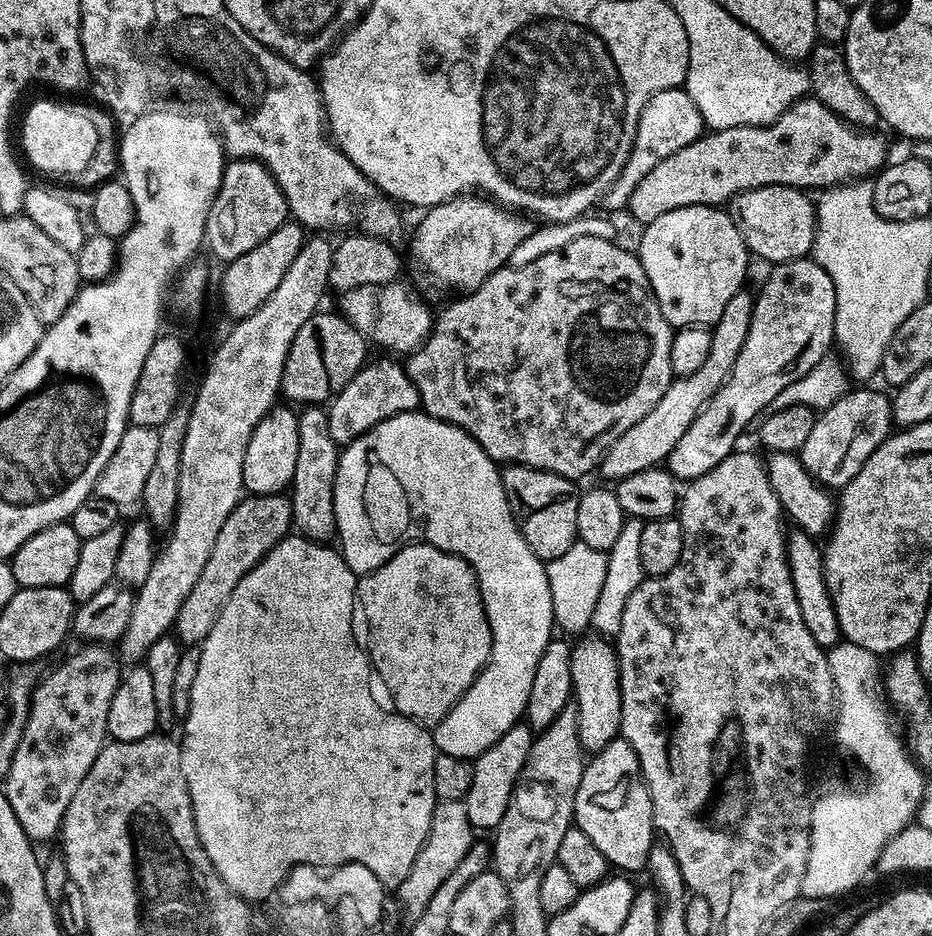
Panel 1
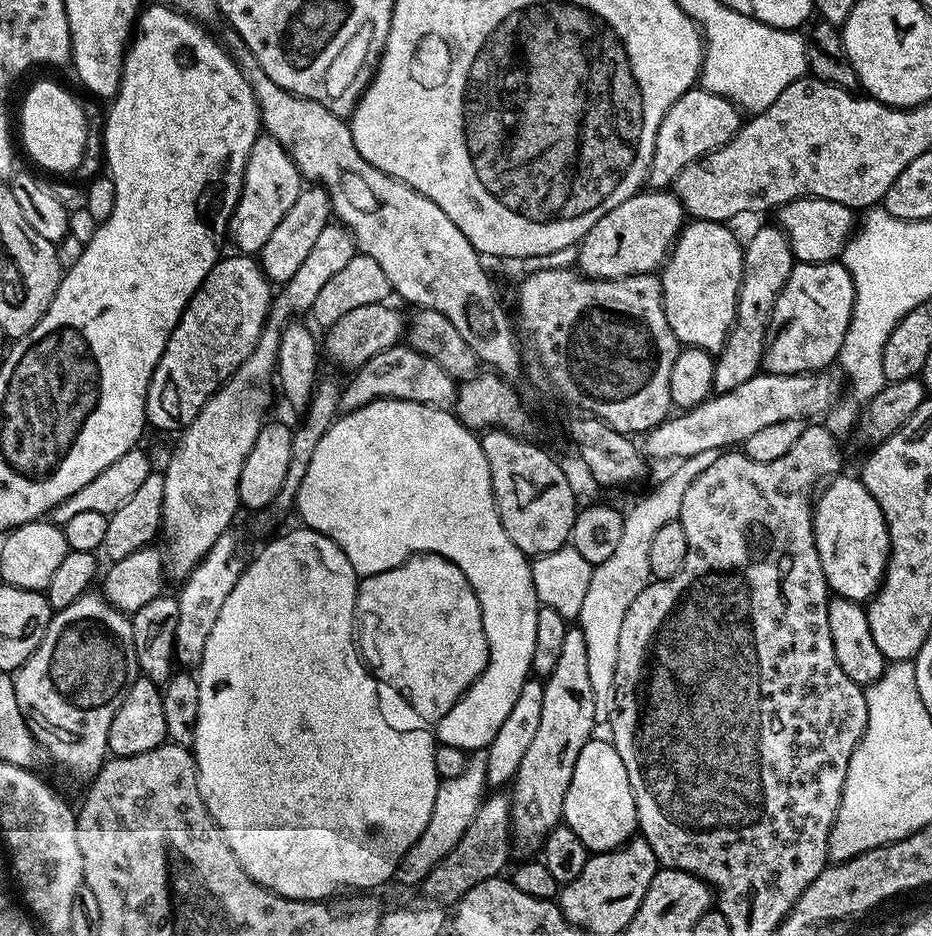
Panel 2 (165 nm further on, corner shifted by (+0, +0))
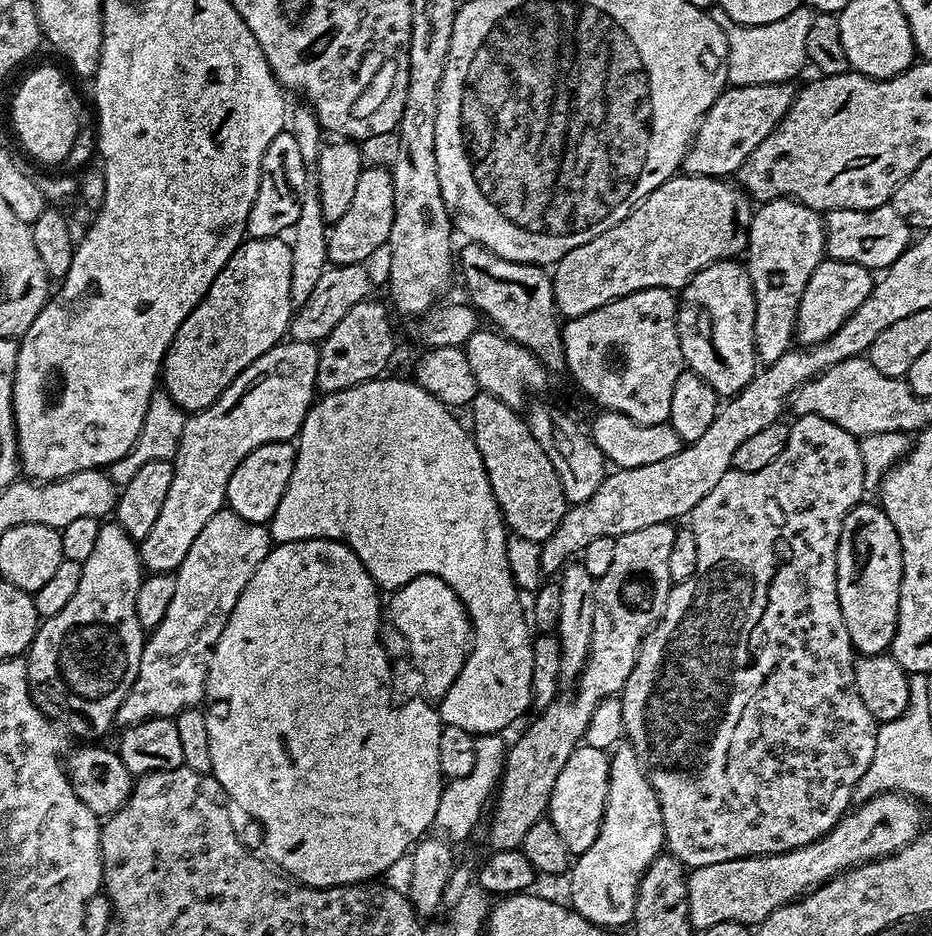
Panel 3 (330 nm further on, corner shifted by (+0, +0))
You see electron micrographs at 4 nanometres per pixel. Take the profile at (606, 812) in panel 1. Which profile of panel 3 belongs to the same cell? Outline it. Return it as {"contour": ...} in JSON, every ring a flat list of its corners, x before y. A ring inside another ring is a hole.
{"contour":[[581,743,574,754,566,758,566,766,562,766,558,782,554,782,554,794,550,794,546,816,554,822,554,830,562,834,562,842,566,842,569,853,579,854,590,850,594,838,598,838,606,806,606,790,610,782,609,759,607,751]]}

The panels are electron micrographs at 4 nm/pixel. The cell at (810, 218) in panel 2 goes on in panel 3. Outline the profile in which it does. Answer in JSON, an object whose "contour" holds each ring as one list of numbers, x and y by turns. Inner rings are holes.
{"contour":[[891,202,866,210,835,208,824,217,824,247,833,260,854,262,869,270,883,270,890,267,902,255,913,239,913,229,894,210]]}

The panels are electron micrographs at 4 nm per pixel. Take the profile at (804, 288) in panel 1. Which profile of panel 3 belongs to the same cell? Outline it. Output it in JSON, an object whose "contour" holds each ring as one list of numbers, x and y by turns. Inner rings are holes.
{"contour":[[831,258,821,260,814,274,810,274,810,282,806,282,806,290,802,290,802,302,798,302,795,343,807,346,830,338,830,334,834,334,834,330,838,330,838,326,842,326,862,302,866,302,873,283,873,273,860,264]]}

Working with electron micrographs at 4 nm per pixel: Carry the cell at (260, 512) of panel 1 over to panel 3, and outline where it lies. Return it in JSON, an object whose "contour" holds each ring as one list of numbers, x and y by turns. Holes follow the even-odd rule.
{"contour":[[376,298,358,302,358,306,353,306,342,317,342,322,330,330,328,337,320,341,316,386,321,393,341,392,387,373,384,371,396,352,396,336,392,333,392,320,388,317,389,305,385,304,379,304]]}

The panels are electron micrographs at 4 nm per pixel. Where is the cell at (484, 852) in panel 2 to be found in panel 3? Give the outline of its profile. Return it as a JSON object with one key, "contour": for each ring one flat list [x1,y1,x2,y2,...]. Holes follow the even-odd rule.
{"contour":[[671,523,646,526,642,530,630,530,630,534,615,537,614,562,610,562,606,574,596,580,594,590,594,631,590,634,590,654,582,674,576,680,572,692,561,695,550,706,539,713,540,716,516,741,511,741,504,757,504,768,498,777,498,787,494,792,496,809,492,812,492,825,488,828,488,840,495,850,519,848,526,838,530,826,534,822,545,819,550,794,554,794,554,782,558,782,558,774,562,774,562,766,566,766,566,758,574,754,574,750,583,741,591,716,602,701,615,697,626,686,626,678,630,678,630,670,634,670,634,662,638,658,638,650,646,638,646,634,662,618,662,610,666,610,666,598,672,589,670,578,670,549,674,546,677,529]]}

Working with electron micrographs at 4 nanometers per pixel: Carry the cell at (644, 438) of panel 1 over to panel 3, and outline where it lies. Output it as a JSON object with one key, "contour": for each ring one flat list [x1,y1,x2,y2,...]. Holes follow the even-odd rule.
{"contour":[[766,200,753,211,748,227,746,267,754,290,754,342,761,365,778,362,790,351,796,335,798,302,810,282,810,274,825,259,824,222,815,212,796,200]]}

